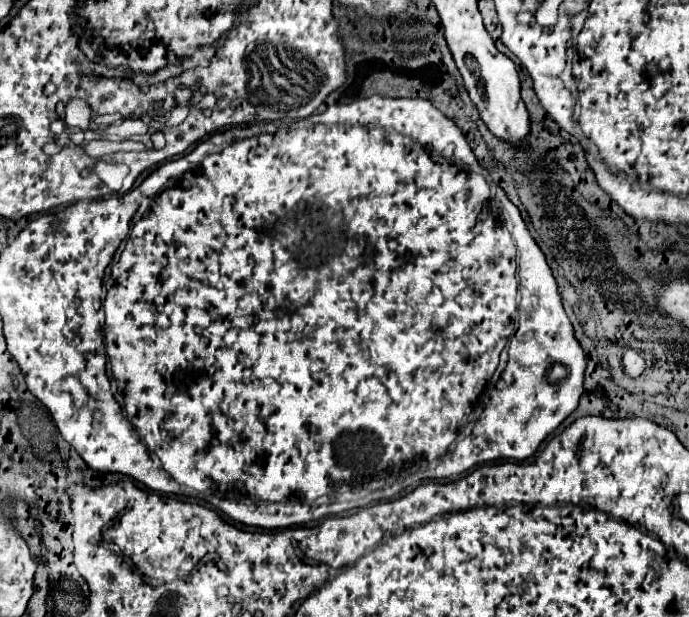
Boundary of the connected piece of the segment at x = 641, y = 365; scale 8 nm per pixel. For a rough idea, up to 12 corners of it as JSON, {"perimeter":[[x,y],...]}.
{"perimeter":[[623,350],[623,372],[637,378],[645,360],[635,350]]}

